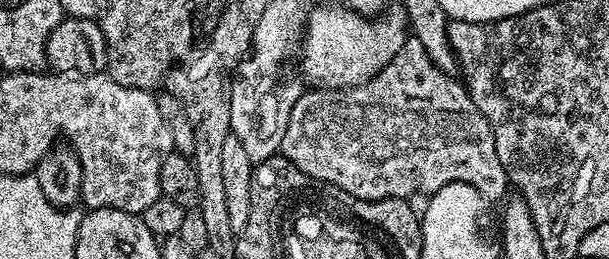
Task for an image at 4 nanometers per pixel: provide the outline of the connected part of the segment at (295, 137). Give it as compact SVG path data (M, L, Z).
M408 38L403 46L400 47L400 52L374 78L364 82L363 85L346 89L319 88L317 90L303 91L302 97L296 102L296 106L292 106L292 114L288 114L288 126L284 126L284 138L280 149L281 155L286 156L288 162L296 165L311 181L323 180L324 183L331 184L332 187L339 188L340 191L354 196L353 199L355 201L383 200L393 196L409 198L409 196L417 192L432 194L452 182L464 182L468 186L472 186L487 202L494 202L494 200L498 199L501 201L507 195L505 192L506 188L508 189L508 177L500 158L496 154L494 131L491 130L490 123L486 120L486 115L478 109L476 102L472 102L465 83L459 82L457 79L454 81L454 79L453 75L441 72L438 69L436 62L432 62L432 58L428 56L428 50L424 50L423 43L416 39Z

